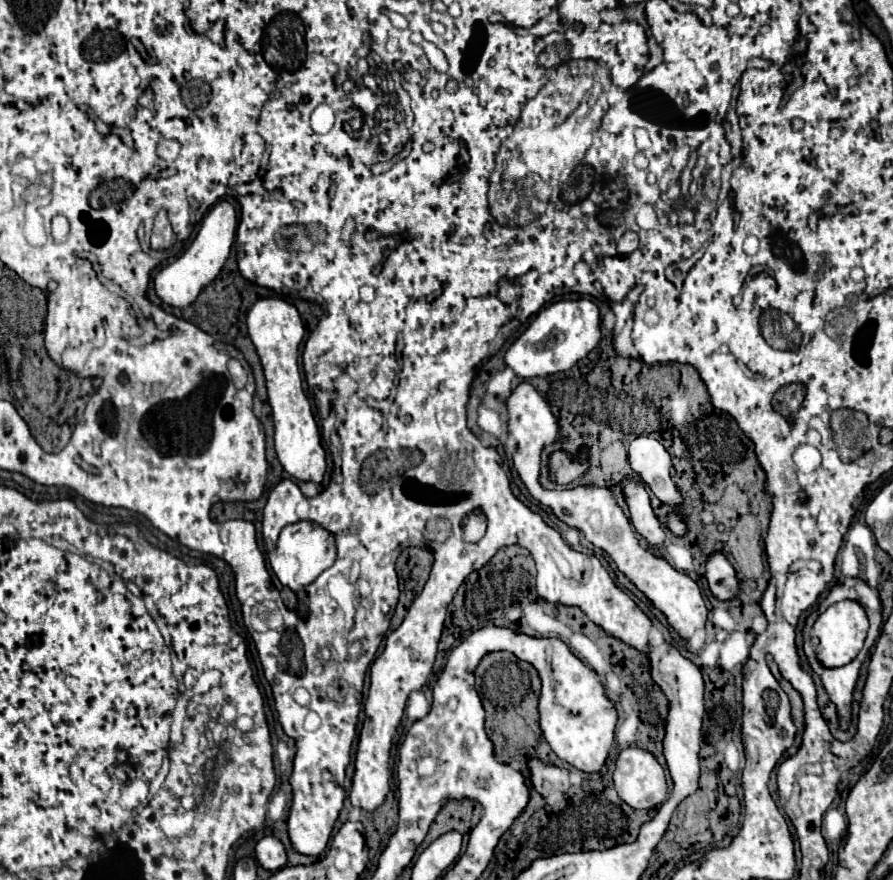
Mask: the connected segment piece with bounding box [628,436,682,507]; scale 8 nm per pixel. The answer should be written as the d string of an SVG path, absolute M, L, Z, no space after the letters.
M642 436L630 443L628 451L631 468L642 479L642 483L648 485L660 501L668 503L670 507L678 507L682 495L670 479L667 454L666 448L658 440Z

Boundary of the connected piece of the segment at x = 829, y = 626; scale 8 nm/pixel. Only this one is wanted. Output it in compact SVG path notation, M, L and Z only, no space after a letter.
M840 601L832 607L828 607L816 621L814 633L820 639L820 645L816 647L818 659L822 661L824 667L842 667L850 663L862 649L864 639L868 631L868 619L864 609L856 601Z

